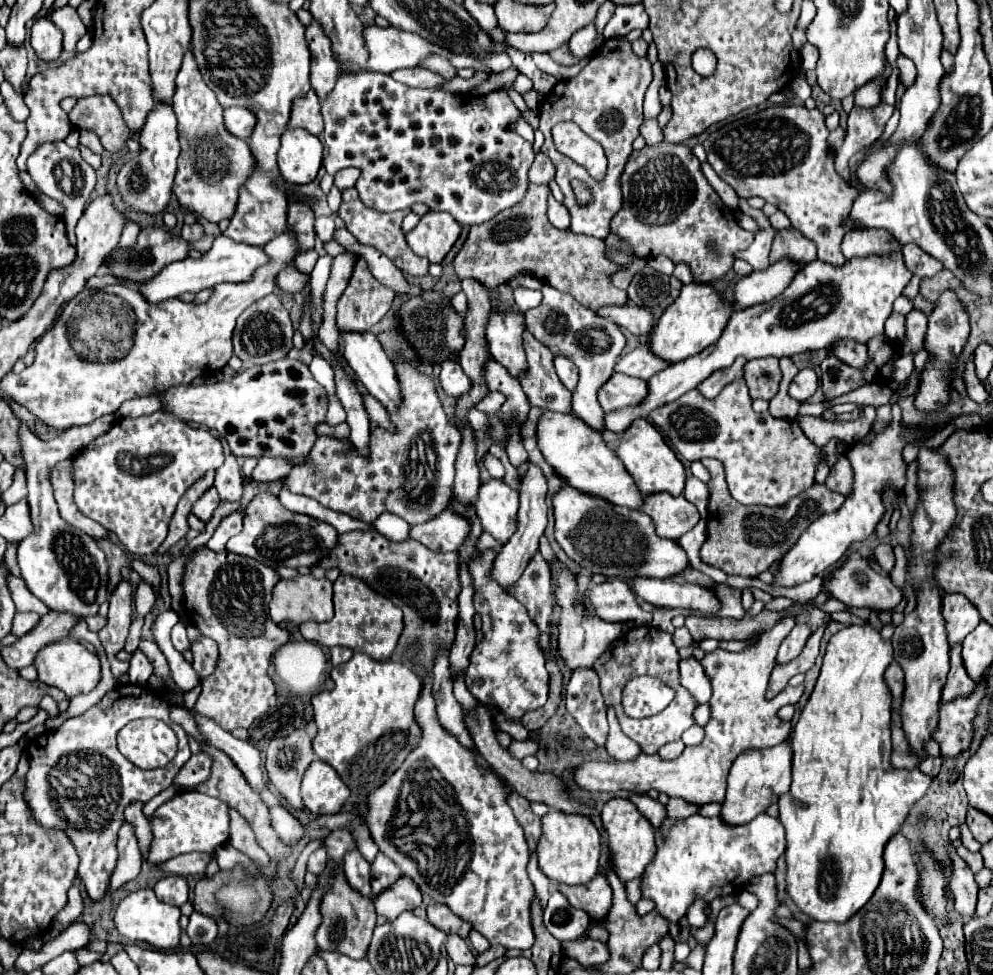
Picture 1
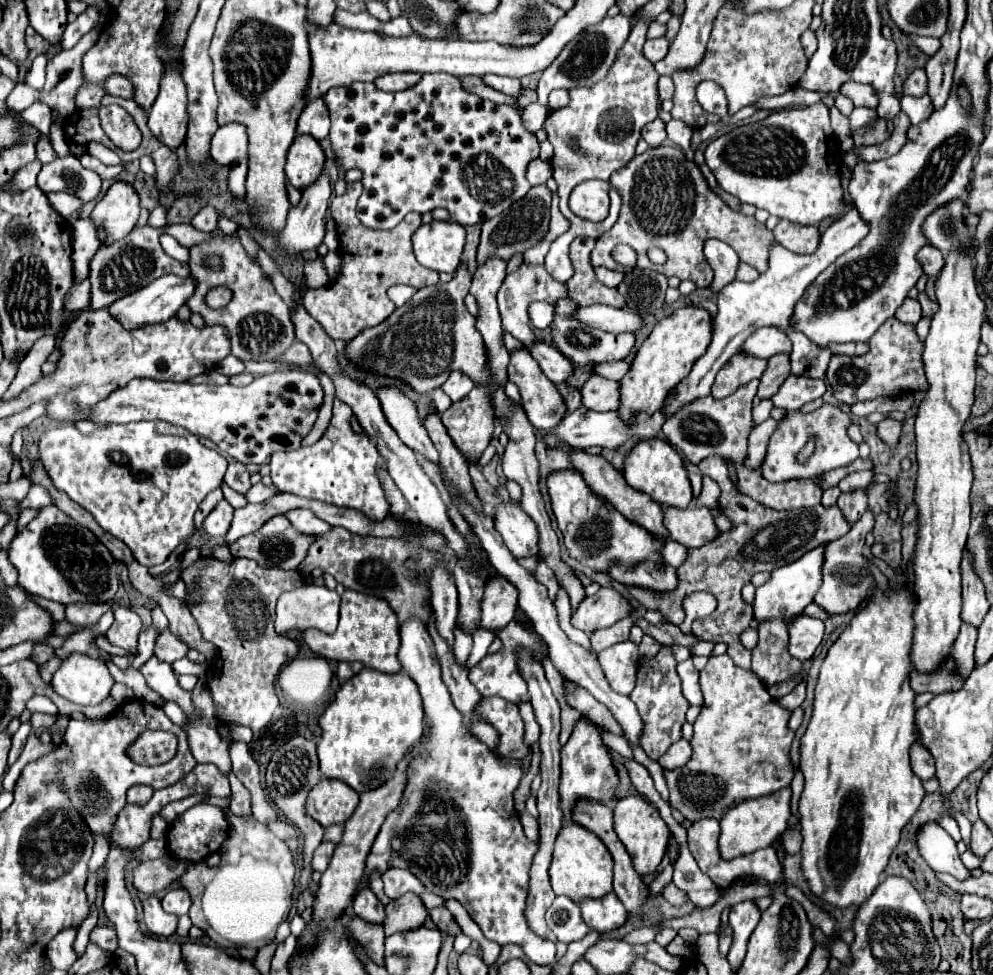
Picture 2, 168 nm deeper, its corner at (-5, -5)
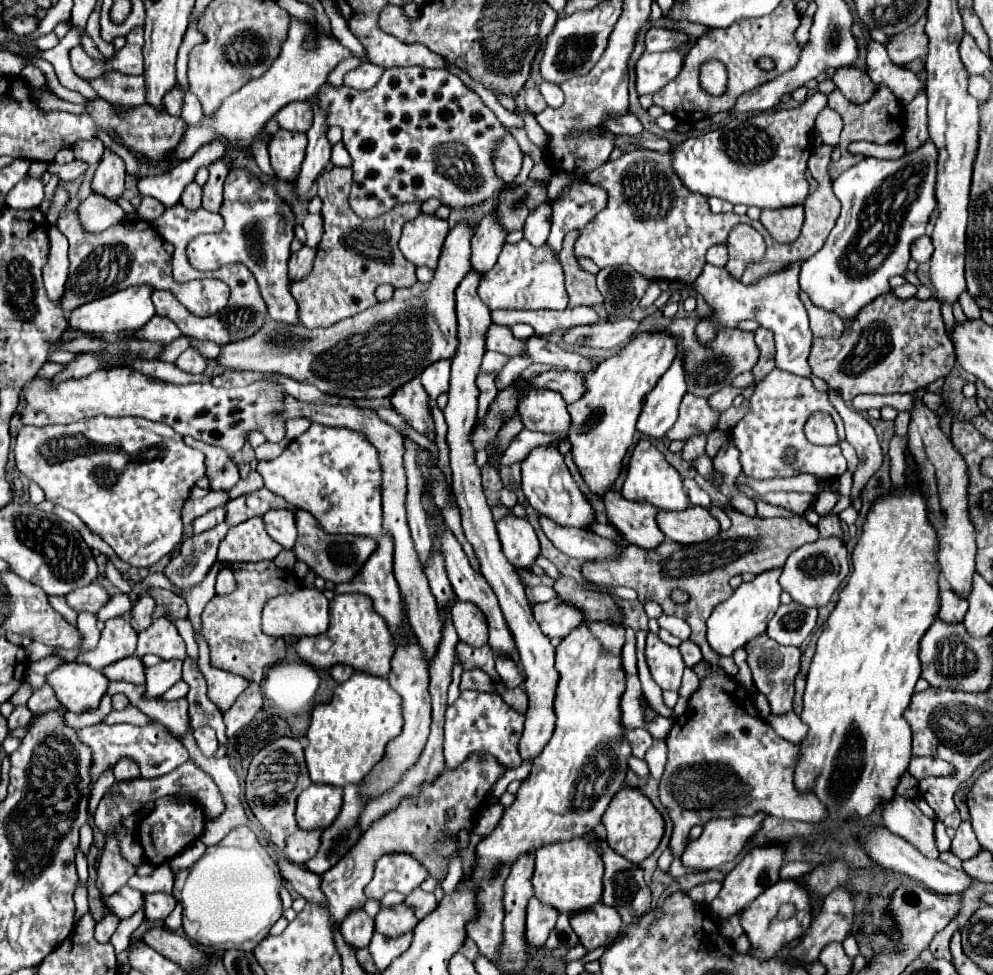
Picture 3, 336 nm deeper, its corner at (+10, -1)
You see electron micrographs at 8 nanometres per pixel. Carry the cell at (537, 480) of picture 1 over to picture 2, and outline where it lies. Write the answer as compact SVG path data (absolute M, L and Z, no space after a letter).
M490 578L488 586L484 588L484 596L480 602L480 624L478 628L496 632L502 630L516 612L516 592L512 590L510 582L504 578Z

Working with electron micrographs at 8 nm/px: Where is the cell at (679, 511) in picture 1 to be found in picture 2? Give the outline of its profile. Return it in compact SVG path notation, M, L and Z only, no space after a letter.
M664 508L664 526L670 538L686 548L700 548L718 536L714 516L708 508Z

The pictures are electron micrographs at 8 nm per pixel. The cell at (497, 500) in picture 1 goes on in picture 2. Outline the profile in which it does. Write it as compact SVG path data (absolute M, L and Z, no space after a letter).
M502 502L496 508L496 530L500 530L504 544L514 554L514 558L538 556L538 528L520 506Z

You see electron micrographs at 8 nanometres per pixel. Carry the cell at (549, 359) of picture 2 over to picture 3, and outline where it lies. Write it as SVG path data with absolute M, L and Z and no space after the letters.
M491 324L487 330L487 336L485 336L485 342L487 342L489 350L501 352L509 358L515 358L515 354L525 354L525 340L513 338L511 328L507 328L507 326Z

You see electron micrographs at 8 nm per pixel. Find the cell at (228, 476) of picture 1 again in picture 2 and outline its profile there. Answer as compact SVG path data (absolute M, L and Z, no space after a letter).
M228 458L228 470L226 470L224 482L226 482L232 490L244 494L244 490L248 490L248 486L250 486L250 474L248 474L248 470L246 470L244 464L240 464L240 462L234 460L234 458Z

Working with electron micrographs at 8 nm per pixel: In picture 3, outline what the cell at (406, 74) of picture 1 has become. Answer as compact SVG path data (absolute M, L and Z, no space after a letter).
M361 62L357 68L353 68L351 72L345 74L345 84L351 88L357 88L357 90L369 90L379 82L383 72L385 72L385 68L381 68L381 66L373 66L371 62Z

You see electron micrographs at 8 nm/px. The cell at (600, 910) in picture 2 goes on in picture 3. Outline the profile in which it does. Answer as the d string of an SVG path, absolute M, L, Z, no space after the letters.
M597 902L583 912L571 914L569 920L571 920L571 928L579 936L579 942L587 950L613 944L615 936L623 926L617 910L613 910L611 906L605 906L603 902Z

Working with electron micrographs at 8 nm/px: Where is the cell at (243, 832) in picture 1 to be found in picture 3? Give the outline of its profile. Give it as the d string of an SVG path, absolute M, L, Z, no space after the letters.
M209 726L197 728L197 730L193 730L193 738L197 740L197 746L205 756L215 756L219 744L217 744L217 736L215 736L213 728L209 728Z

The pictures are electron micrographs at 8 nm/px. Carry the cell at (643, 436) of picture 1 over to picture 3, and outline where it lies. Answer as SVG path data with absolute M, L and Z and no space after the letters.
M641 438L629 458L627 464L627 476L621 488L621 494L627 500L635 500L635 502L649 502L653 506L657 506L659 510L685 510L691 506L685 488L681 484L681 476L679 472L665 460L665 456L647 440Z

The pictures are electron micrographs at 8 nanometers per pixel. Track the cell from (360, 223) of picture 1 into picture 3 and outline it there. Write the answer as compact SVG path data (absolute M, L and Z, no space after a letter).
M333 168L317 178L317 194L323 200L323 240L317 246L313 272L303 280L291 282L291 294L299 306L301 324L307 328L327 328L343 318L355 316L377 304L375 288L379 284L413 286L415 266L405 260L397 248L399 234L405 222L421 214L419 202L395 206L377 220L357 220L357 214L347 204L351 190L351 168Z

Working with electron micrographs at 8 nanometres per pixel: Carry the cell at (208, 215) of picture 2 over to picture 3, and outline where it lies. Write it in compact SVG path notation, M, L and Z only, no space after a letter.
M193 182L185 188L185 194L181 196L181 204L189 210L197 210L197 208L201 208L201 194L203 194L203 190Z

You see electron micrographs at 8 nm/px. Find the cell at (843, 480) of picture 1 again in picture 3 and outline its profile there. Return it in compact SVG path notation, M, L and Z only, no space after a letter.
M825 514L821 516L819 524L817 524L817 530L819 530L819 536L821 538L829 538L829 536L843 536L843 530L841 530L841 520L837 514Z

